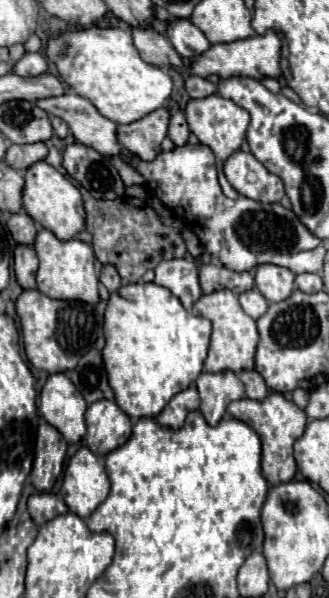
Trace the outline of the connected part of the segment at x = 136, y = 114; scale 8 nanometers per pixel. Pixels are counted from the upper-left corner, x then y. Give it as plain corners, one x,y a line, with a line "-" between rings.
86,28
64,30
50,38
44,56
56,66
60,80
78,96
92,100
92,104
112,122
130,124
164,106
172,92
170,74
140,58
132,44
132,34
120,28

